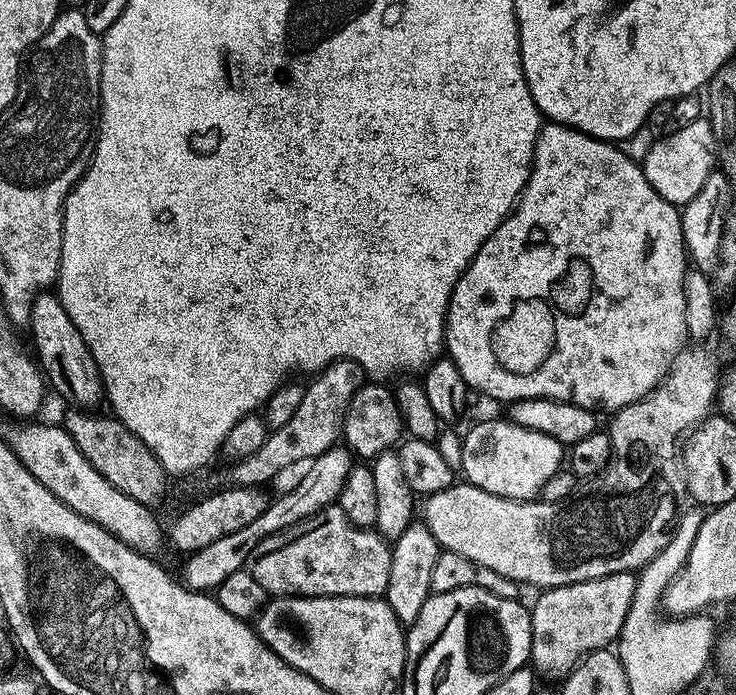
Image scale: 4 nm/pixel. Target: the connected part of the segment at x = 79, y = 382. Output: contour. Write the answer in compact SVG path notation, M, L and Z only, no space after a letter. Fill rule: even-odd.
M45 290L41 292L32 303L30 317L30 329L32 328L32 340L36 343L35 359L46 377L47 383L52 384L62 395L72 396L77 405L96 406L102 400L102 385L100 383L100 371L70 314L62 306L59 295Z

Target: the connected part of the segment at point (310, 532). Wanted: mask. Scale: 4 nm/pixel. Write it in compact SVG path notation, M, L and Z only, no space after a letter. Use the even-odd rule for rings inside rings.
M339 503L321 508L307 520L299 520L289 528L270 534L252 551L246 570L268 594L277 596L374 596L383 597L388 590L392 549L379 532L359 528L349 522Z

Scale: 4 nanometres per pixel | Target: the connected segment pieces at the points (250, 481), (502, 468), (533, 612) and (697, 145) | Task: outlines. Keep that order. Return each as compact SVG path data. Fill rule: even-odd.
M335 360L332 364L325 364L313 376L316 377L312 381L307 381L302 403L298 410L294 410L294 418L290 418L286 426L271 429L266 442L257 452L235 461L236 465L228 472L229 485L259 489L260 484L274 479L279 472L295 464L311 462L337 443L342 432L344 411L352 401L353 394L362 386L366 373L352 360Z
M511 419L484 420L476 424L468 433L464 432L461 446L462 476L467 483L478 486L495 496L505 496L508 500L531 501L556 472L561 471L566 460L565 445L546 434L538 434L534 430L513 423Z
M618 572L600 579L589 580L574 584L567 584L565 587L545 589L537 596L538 600L534 606L531 605L529 616L531 618L531 665L539 672L548 674L567 675L579 663L581 656L587 655L590 651L605 648L611 645L619 637L622 622L625 621L629 612L630 602L633 601L634 590L636 589L637 577L627 572Z
M708 118L690 122L690 126L682 126L682 130L674 130L669 136L661 135L648 148L642 159L644 177L654 186L654 190L666 202L683 206L702 190L706 178L717 167L718 151L712 124Z

